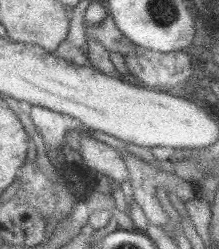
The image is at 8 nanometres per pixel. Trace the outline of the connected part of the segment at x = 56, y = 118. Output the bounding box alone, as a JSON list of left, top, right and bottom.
[30,105,69,152]

